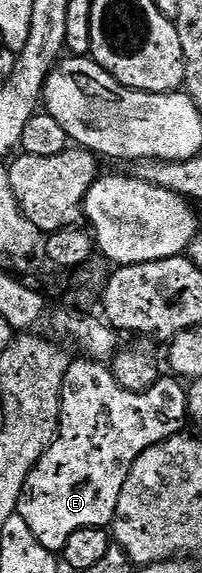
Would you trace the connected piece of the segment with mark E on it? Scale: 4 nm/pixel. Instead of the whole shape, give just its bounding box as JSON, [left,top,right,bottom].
[16,358,186,554]

